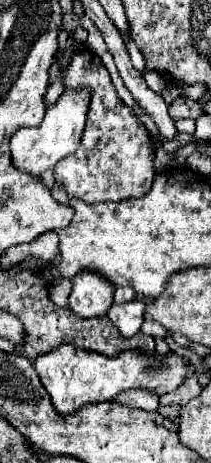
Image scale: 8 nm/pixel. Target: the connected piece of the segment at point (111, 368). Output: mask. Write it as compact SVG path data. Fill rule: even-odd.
M63 345L51 353L39 355L35 359L35 369L37 375L41 377L43 387L51 395L53 407L63 415L69 415L71 411L77 411L87 403L111 401L113 397L117 397L121 391L127 389L145 389L157 395L175 391L187 375L187 359L171 351L165 355L165 359L161 359L161 367L153 371L153 363L155 363L153 357L155 353L145 355L141 349L129 349L117 357L107 357L95 351L83 351L71 345Z

